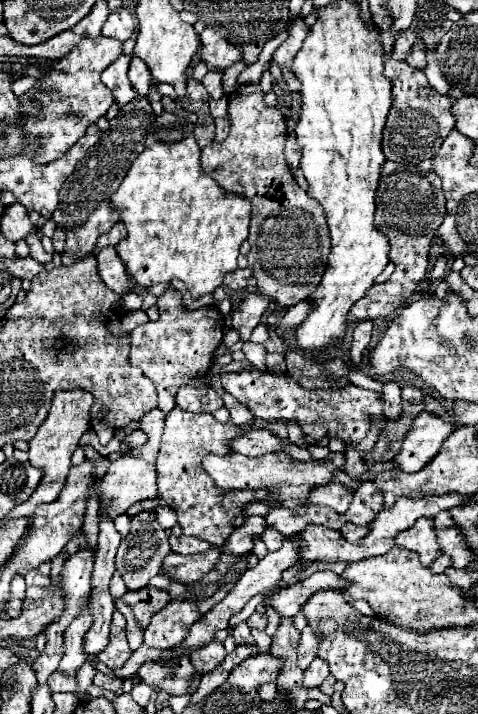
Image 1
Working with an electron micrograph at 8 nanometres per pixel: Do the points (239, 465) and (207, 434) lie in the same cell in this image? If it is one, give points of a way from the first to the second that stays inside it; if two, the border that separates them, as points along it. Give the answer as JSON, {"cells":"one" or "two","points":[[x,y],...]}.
{"cells":"two","points":[[230,452],[225,454],[205,453],[204,459],[201,461],[201,467],[210,475],[213,483],[225,493],[261,490]]}

